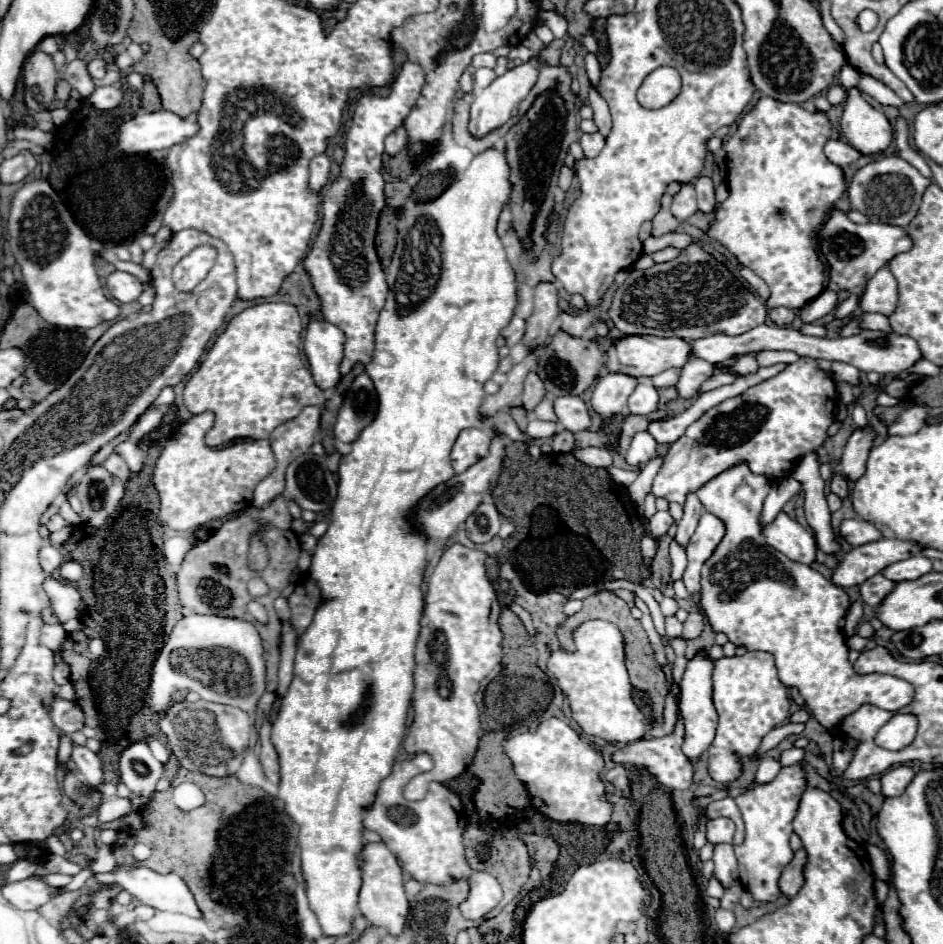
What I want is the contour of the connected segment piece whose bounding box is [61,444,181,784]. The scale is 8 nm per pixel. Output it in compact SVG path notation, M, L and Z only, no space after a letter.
M153 444L149 448L147 462L141 472L131 472L131 478L125 484L125 496L123 502L115 508L115 514L107 520L107 526L87 532L87 526L79 526L73 530L71 538L61 546L61 554L65 560L79 560L85 568L85 578L77 582L79 592L83 594L83 600L87 604L87 610L83 612L83 624L89 628L95 628L105 642L105 654L97 660L97 666L91 670L89 684L93 690L95 706L99 712L99 722L105 732L103 746L99 750L99 758L103 760L103 780L111 784L119 784L119 754L127 748L129 742L141 742L145 736L155 736L163 740L163 732L159 730L159 718L151 714L147 708L147 688L151 678L153 662L163 648L163 624L177 622L181 618L181 606L177 598L177 582L175 572L169 570L165 556L161 554L161 524L157 520L159 514L159 498L157 490L151 484L153 464L159 456L161 446Z

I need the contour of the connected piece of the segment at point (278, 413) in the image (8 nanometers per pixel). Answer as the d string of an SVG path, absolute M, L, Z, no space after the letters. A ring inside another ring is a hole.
M265 302L237 314L217 338L197 372L183 390L185 408L191 414L213 412L215 426L205 444L219 448L233 440L269 438L283 422L295 418L305 406L323 406L327 392L321 390L301 360L301 318L293 304Z

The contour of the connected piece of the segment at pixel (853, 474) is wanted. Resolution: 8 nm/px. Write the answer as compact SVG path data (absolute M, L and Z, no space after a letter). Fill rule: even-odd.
M867 426L865 430L855 430L845 446L839 470L851 480L857 482L863 474L865 474L865 464L867 464L867 454L873 446L875 440L875 432L871 426Z

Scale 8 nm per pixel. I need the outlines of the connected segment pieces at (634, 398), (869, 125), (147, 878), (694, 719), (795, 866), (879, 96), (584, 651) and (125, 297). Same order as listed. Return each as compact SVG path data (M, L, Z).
M639 382L635 392L629 396L629 412L631 414L647 416L653 410L657 410L657 404L659 404L659 394L657 394L655 386L651 386L649 382Z
M857 88L847 90L841 114L841 132L861 154L883 152L893 140L893 126L889 120L875 110Z
M119 866L115 872L111 874L97 874L95 876L99 884L103 886L121 886L123 890L127 890L133 898L137 898L139 902L147 904L147 906L153 906L157 910L167 910L167 912L179 912L179 914L187 914L187 916L193 916L193 918L199 918L201 916L201 910L189 890L189 886L183 882L181 876L177 876L175 872L171 874L157 874L145 866L133 866L133 868L127 868L127 866Z
M695 654L695 658L691 658L687 662L687 670L685 670L683 682L681 682L679 710L681 710L681 718L683 718L683 726L685 726L685 736L683 736L681 750L691 764L699 762L701 754L713 742L715 730L717 730L717 714L715 714L715 706L711 702L711 694L713 694L711 674L713 674L713 662L705 654Z
M803 848L797 850L795 856L793 856L793 860L785 866L785 870L783 870L783 874L781 874L779 886L781 886L781 892L783 892L787 898L793 898L793 896L801 890L801 886L803 886L803 882L805 882L805 878L803 878L805 860L807 860L807 852L805 852Z
M861 76L859 88L865 94L869 94L871 98L875 98L883 106L901 106L903 104L903 100L891 88L887 88L883 82L879 82L879 80L871 78L871 76Z
M587 620L573 632L575 651L553 650L547 670L557 680L559 690L569 702L571 718L585 734L599 736L611 744L635 742L647 730L645 714L635 706L631 682L625 668L623 636L619 628L605 620Z
M115 270L107 276L107 288L109 288L111 296L123 304L137 300L139 294L143 292L143 284L133 274L119 272L119 270Z

